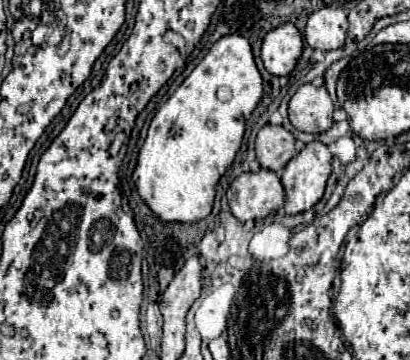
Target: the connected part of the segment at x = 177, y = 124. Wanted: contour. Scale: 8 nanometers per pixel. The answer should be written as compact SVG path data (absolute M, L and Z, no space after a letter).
M225 35L161 105L133 171L137 193L161 221L195 223L211 213L217 181L231 167L243 141L243 113L253 113L261 97L263 81L249 41Z

